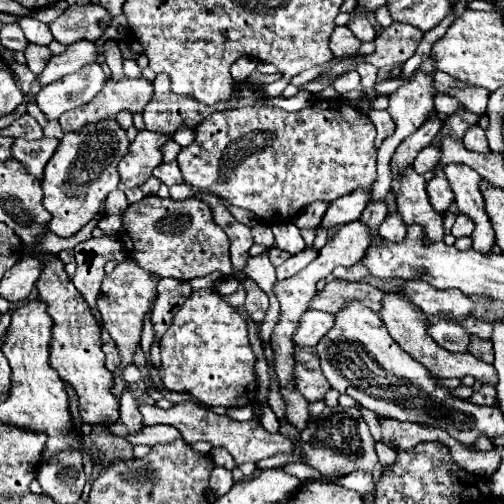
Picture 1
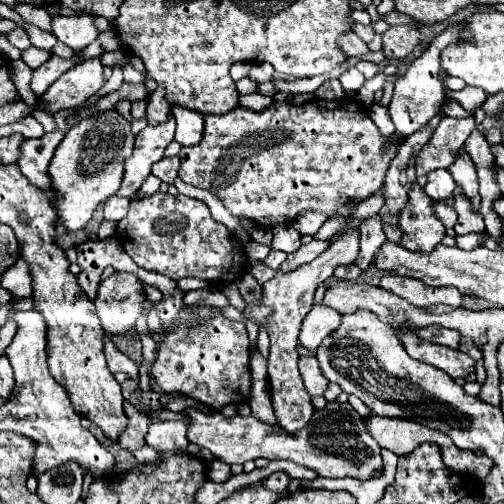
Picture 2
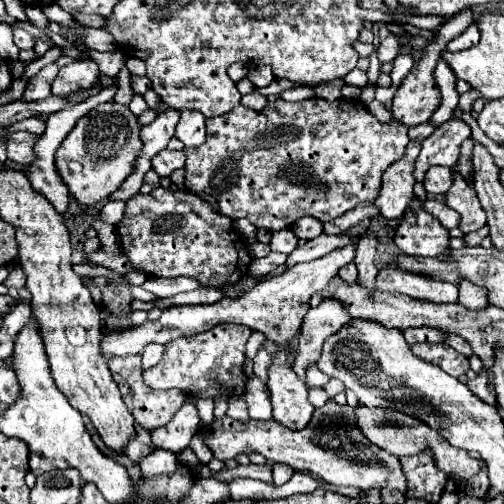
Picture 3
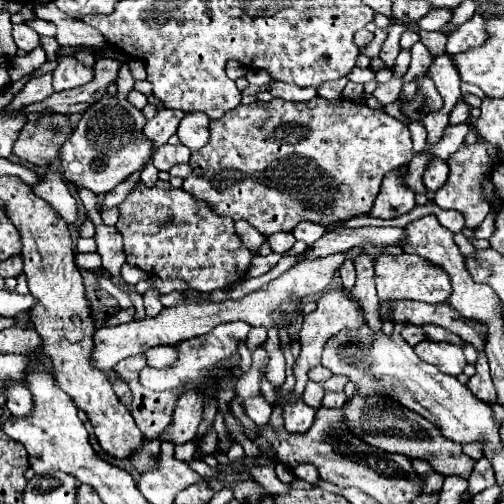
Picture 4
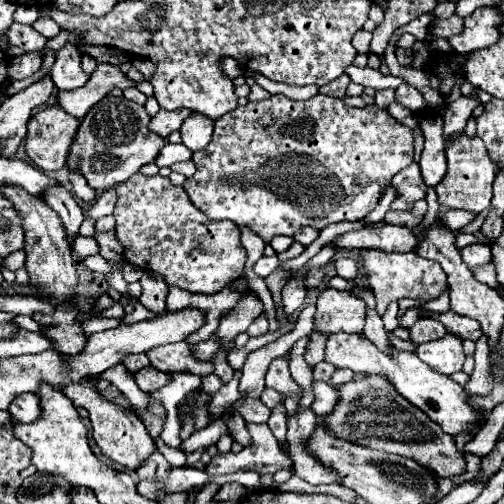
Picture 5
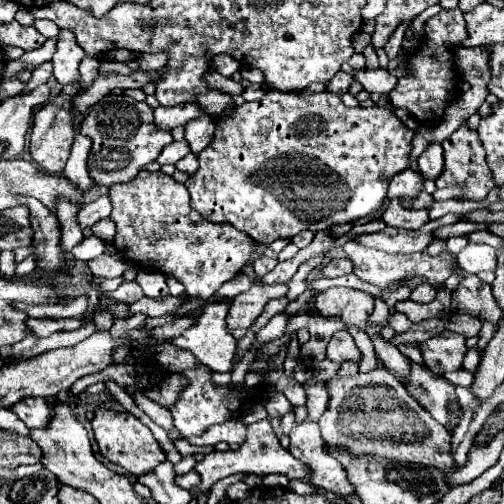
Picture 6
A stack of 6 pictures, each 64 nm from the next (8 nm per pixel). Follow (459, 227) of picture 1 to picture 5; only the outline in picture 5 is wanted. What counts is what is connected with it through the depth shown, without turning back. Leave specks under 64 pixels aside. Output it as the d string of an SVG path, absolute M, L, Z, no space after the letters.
M464 132L452 140L452 144L446 144L446 160L448 160L448 172L444 180L436 186L438 192L438 202L460 208L460 210L470 210L470 212L484 212L490 206L492 200L492 184L496 178L496 170L488 158L488 152L478 136L470 138Z

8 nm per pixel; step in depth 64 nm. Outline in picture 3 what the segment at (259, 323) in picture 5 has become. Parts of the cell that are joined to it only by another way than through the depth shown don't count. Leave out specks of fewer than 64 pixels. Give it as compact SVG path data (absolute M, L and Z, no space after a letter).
M254 331L252 332L251 336L249 337L246 343L246 357L253 360L263 342L266 340L266 336L259 332Z

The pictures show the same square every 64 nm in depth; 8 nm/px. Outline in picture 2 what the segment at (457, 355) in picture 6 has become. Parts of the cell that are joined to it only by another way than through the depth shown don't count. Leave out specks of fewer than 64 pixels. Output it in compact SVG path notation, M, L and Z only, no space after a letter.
M410 330L400 332L400 340L412 358L444 370L452 378L462 378L462 376L468 376L470 372L474 372L474 360L460 350L418 340Z

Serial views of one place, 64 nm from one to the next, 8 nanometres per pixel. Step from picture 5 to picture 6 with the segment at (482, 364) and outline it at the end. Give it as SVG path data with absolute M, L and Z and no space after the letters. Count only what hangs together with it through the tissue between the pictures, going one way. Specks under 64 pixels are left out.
M484 320L482 322L482 330L480 330L480 342L478 342L478 348L480 350L484 350L486 348L486 344L490 342L490 338L494 336L494 330L498 328L498 324L494 324L492 326L492 322L490 320Z

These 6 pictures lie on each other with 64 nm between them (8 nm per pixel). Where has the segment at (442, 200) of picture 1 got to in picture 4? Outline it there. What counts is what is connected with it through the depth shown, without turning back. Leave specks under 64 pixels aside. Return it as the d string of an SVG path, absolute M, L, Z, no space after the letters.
M428 160L428 168L424 172L424 186L428 192L436 192L448 178L448 164L444 160Z

